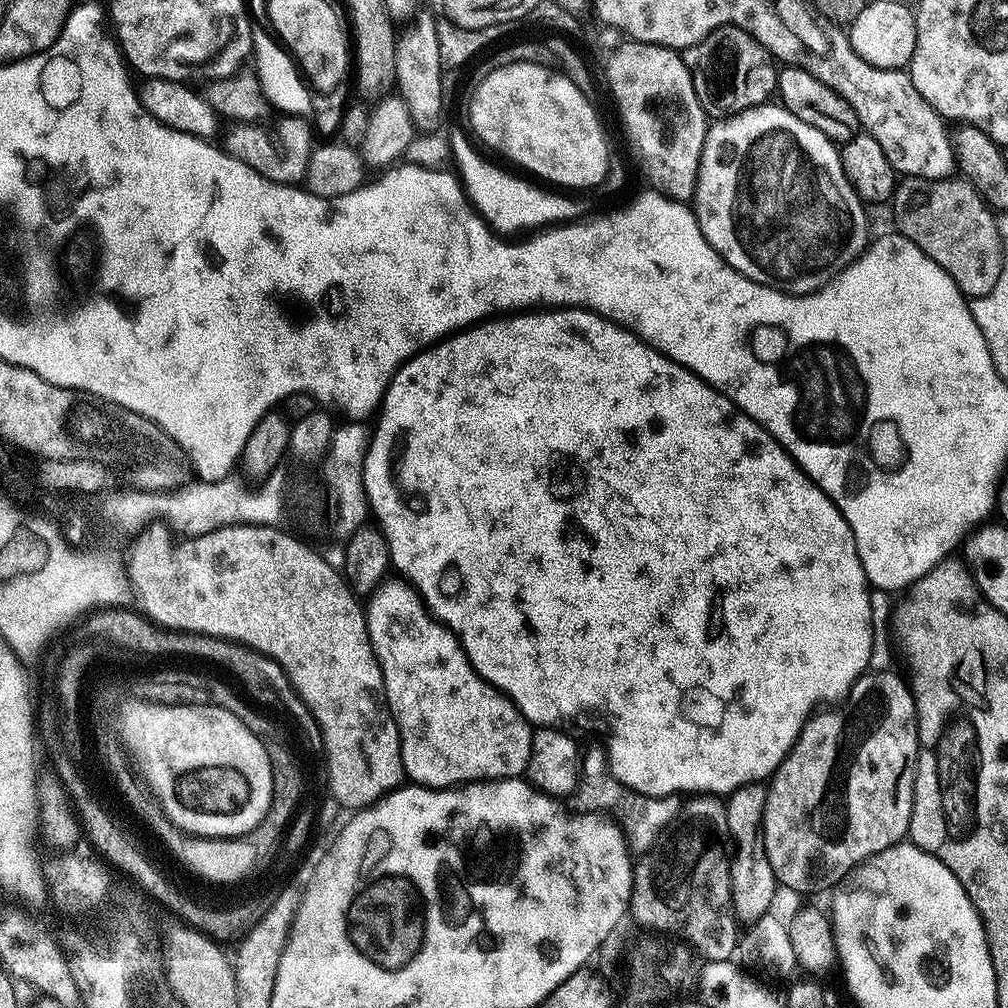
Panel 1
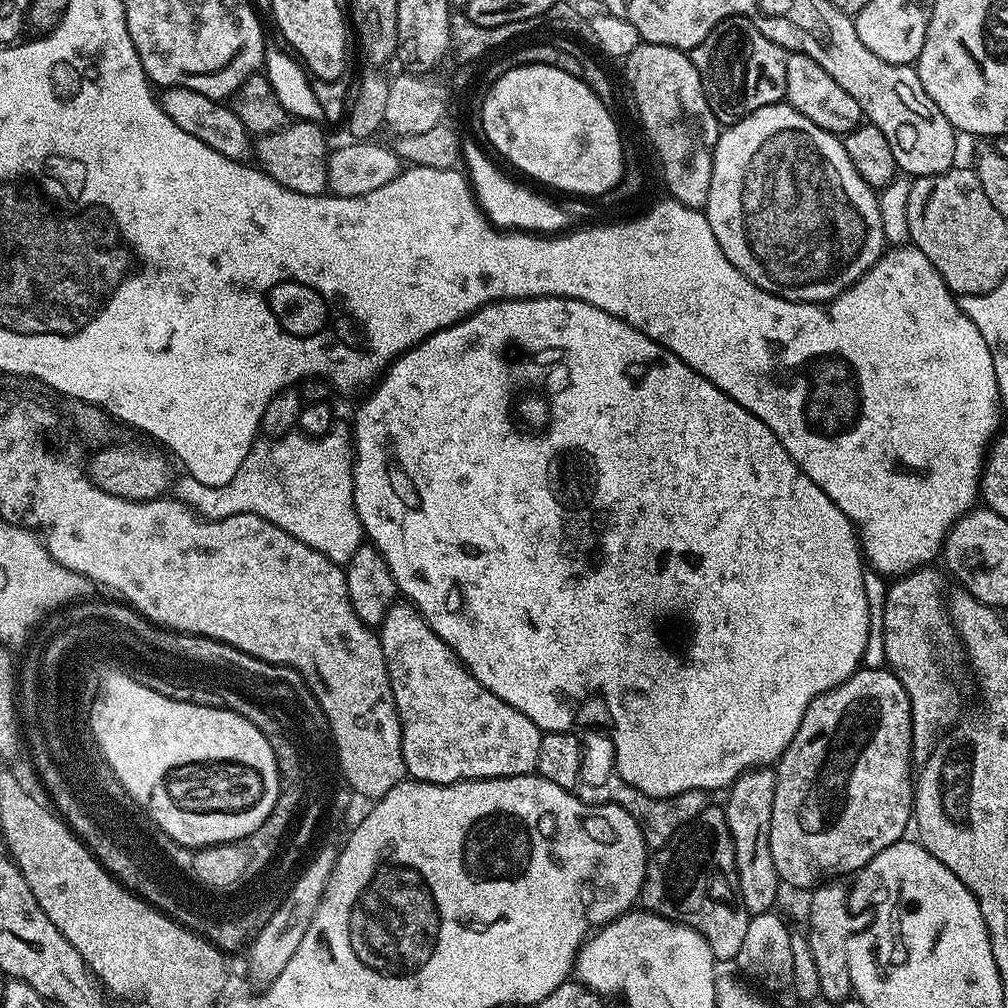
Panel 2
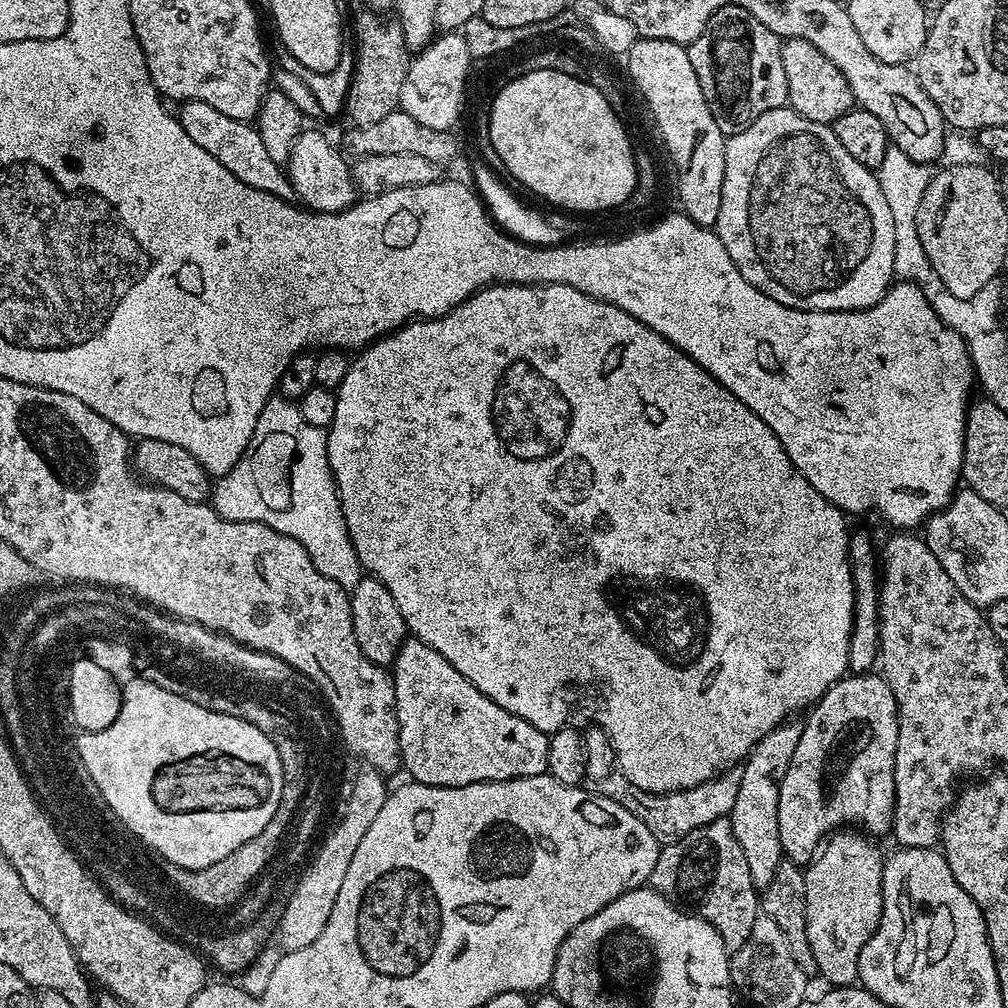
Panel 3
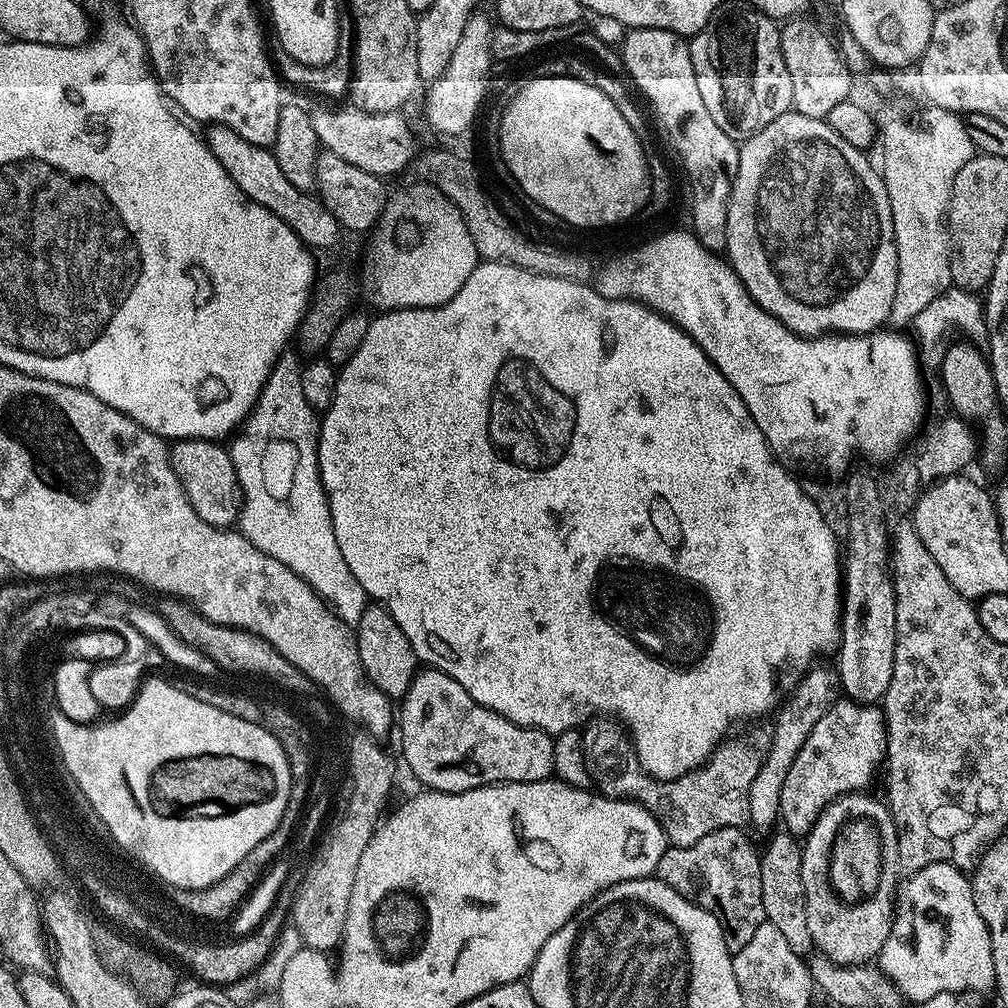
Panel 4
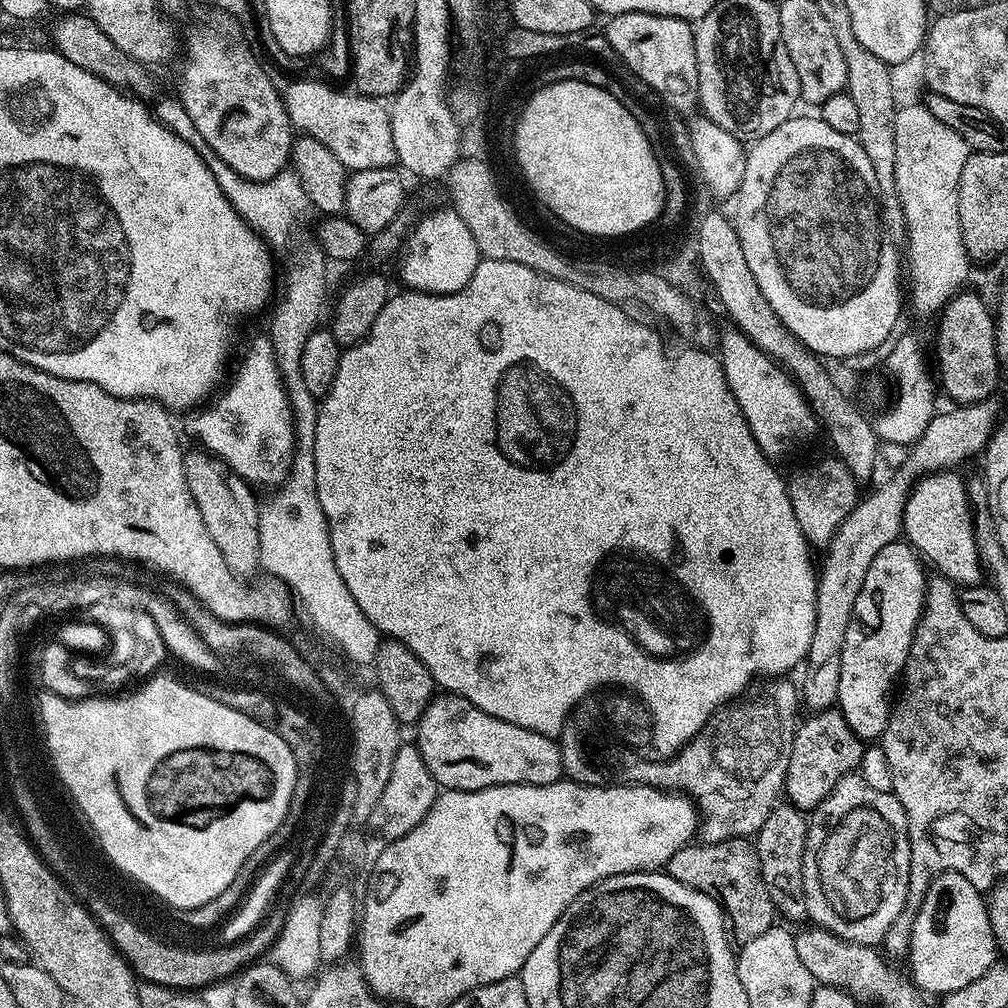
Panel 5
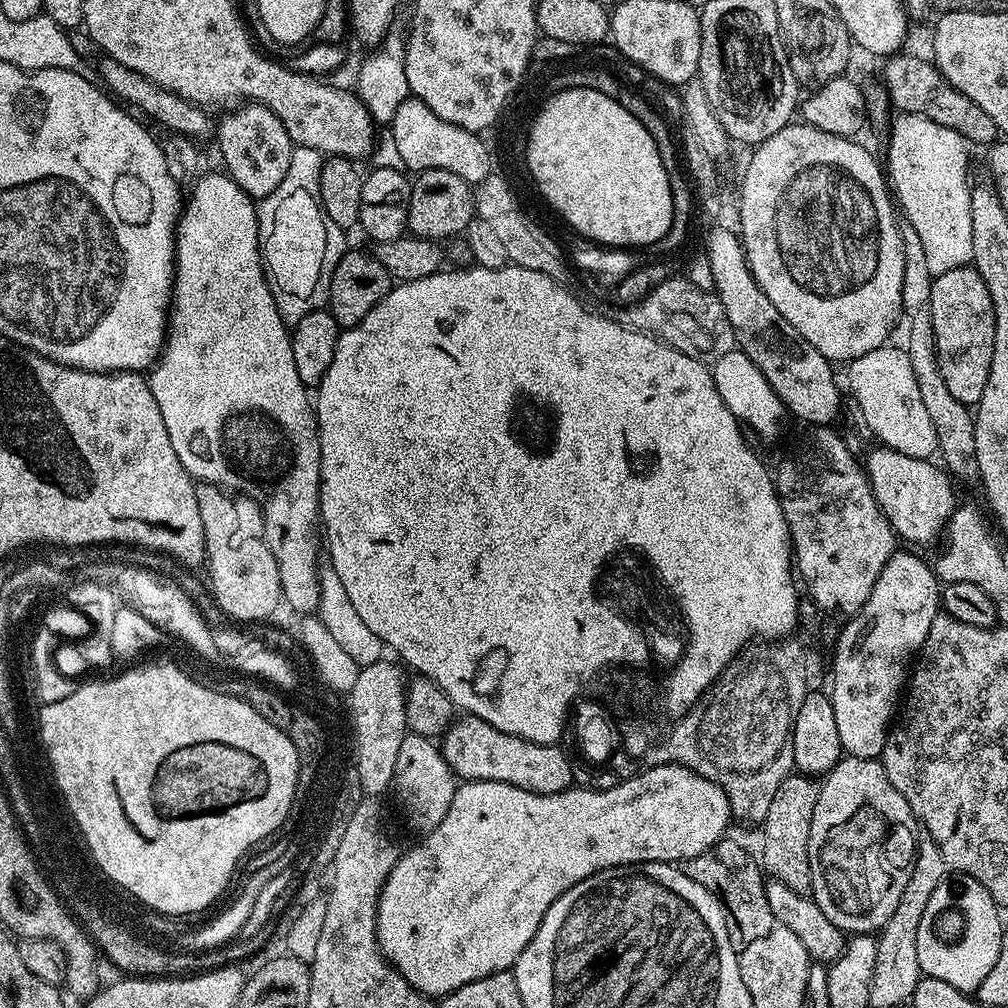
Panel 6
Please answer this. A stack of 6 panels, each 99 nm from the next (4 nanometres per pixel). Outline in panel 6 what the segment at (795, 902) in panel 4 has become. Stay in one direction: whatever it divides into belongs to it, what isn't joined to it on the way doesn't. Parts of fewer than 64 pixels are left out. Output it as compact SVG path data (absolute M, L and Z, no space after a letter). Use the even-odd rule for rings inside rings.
M789 774L778 786L778 791L774 793L774 798L770 801L770 810L766 810L766 818L762 825L764 831L764 860L762 856L762 868L771 879L783 882L790 886L794 894L808 896L812 891L812 871L810 870L810 818L814 818L814 806L818 802L820 784L813 777L803 774Z

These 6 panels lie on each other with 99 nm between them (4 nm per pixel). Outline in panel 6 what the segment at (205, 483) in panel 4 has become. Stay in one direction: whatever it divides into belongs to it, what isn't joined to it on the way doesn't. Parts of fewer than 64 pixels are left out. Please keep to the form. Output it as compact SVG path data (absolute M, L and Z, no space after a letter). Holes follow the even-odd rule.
M196 484L196 509L202 518L207 579L216 607L236 620L264 620L282 601L278 562L264 539L264 516L247 496L233 494L217 484Z

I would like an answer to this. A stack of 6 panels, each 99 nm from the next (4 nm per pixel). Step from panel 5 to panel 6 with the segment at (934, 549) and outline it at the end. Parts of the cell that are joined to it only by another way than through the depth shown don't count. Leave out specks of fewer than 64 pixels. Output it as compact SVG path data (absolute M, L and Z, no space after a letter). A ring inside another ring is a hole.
M876 446L876 449L869 454L868 464L866 460L866 475L869 484L872 485L876 505L901 541L909 540L912 544L928 544L931 540L939 541L948 527L948 519L952 516L953 510L958 507L956 492L952 489L954 486L952 476L939 463L936 463L937 465L932 463L931 459L915 460L906 454L883 446Z

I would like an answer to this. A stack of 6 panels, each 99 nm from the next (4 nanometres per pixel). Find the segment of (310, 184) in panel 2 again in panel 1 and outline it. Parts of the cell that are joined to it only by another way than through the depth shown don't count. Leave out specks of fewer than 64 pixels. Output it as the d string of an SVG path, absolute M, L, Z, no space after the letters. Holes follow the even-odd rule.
M285 115L276 124L276 136L267 136L260 126L232 126L224 136L222 147L234 158L246 162L260 176L270 178L279 184L299 185L308 169L308 159L314 147L313 129L302 116Z

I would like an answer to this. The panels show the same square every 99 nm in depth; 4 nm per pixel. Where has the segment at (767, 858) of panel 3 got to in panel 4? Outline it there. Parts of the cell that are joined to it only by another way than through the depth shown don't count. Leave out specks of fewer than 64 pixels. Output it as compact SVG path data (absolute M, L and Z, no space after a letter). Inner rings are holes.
M820 667L809 668L804 673L804 677L796 683L795 688L788 693L783 703L779 705L775 713L775 716L777 715L776 728L771 729L770 750L762 762L762 770L758 770L758 778L754 778L754 786L750 786L748 824L764 832L763 834L771 833L780 820L782 782L786 782L786 774L790 774L790 766L794 766L794 758L798 758L798 750L802 750L802 742L810 738L810 730L818 726L822 714L826 714L826 710L834 707L841 695L842 689L837 669Z

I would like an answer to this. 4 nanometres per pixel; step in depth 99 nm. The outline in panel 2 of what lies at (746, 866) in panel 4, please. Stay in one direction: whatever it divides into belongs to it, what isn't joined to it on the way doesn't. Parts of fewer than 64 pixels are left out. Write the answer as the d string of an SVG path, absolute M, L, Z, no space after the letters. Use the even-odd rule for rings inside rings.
M709 806L700 811L690 823L681 826L670 838L670 842L666 842L661 848L651 853L639 903L647 911L665 916L667 920L672 920L675 924L685 924L698 930L698 934L706 938L717 961L732 962L735 961L738 950L742 950L742 941L750 919L749 912L744 909L744 904L737 895L737 882L734 842L730 834L730 826L726 822L726 814L723 807Z

